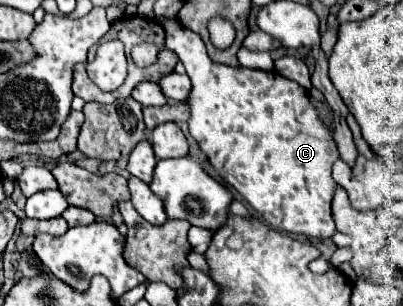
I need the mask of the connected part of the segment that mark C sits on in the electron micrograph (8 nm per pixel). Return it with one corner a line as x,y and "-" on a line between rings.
175,18
163,20
163,28
167,32
165,48
179,56
187,76
191,78
191,92
187,96
191,112
189,132
199,142
213,168
273,228
313,238
331,238
335,232
335,222
331,216
331,198
335,192
331,166
339,158
339,152
333,136
323,126
317,110
311,106
307,92
297,82
283,78
277,72
233,68
213,62
207,56
199,34
185,30

